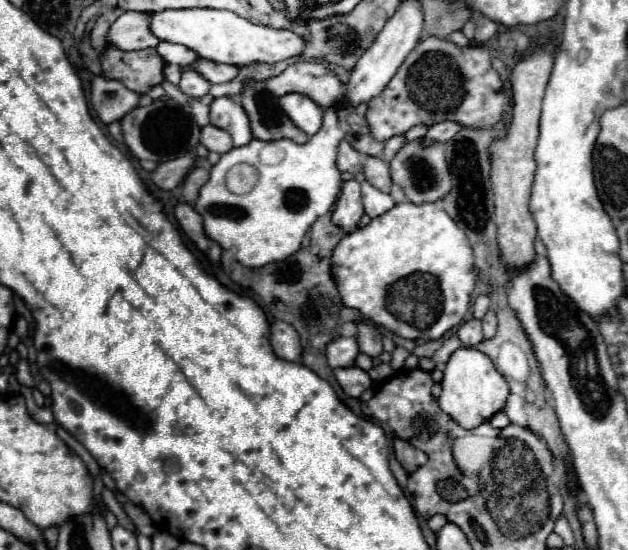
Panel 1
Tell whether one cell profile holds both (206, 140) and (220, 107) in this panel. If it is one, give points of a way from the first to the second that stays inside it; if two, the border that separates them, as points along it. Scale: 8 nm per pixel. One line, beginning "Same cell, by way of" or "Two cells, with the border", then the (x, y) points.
Two cells, with the border (211, 123), (213, 126), (217, 126), (217, 128), (222, 128), (223, 130), (226, 130), (229, 134), (231, 134), (234, 147)

